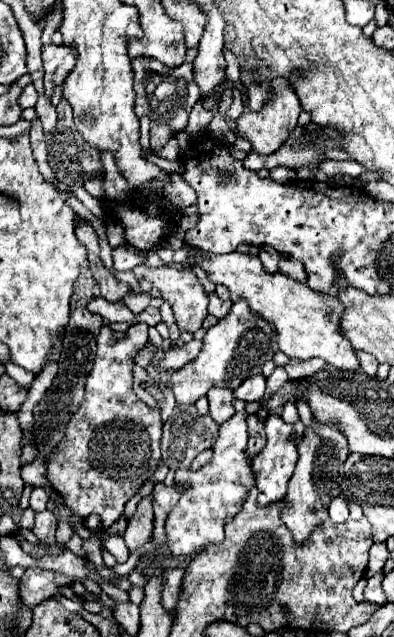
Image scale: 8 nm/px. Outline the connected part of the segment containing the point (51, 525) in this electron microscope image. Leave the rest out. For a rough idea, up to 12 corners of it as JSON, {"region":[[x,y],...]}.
{"region":[[50,510],[36,514],[34,536],[44,546],[56,542],[56,518]]}

